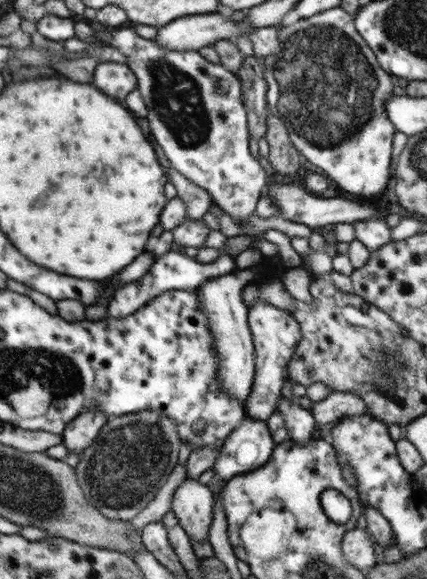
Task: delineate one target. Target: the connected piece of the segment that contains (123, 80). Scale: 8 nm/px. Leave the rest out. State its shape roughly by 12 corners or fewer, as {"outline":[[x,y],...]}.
{"outline":[[101,62],[93,84],[124,101],[137,88],[126,64]]}

